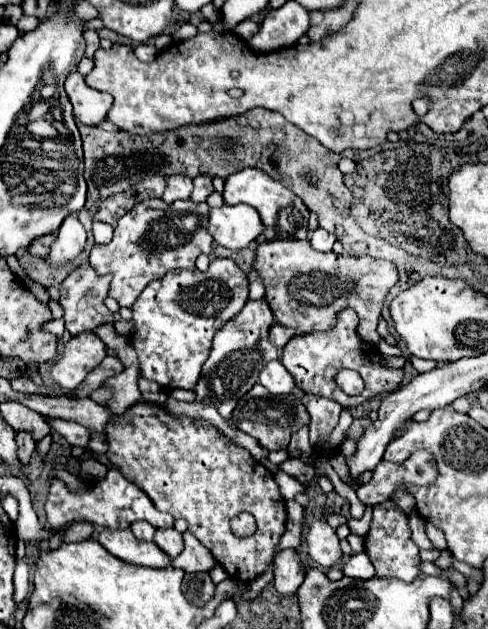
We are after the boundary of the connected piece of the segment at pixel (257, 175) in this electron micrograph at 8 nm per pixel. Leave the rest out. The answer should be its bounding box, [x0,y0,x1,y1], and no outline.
[222,169,310,239]

